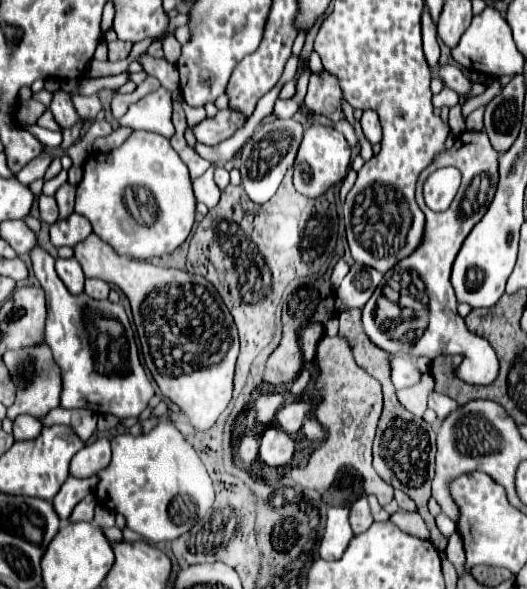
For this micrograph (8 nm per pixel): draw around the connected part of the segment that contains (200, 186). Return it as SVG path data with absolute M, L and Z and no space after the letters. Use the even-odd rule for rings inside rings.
M212 165L204 175L200 175L198 179L192 181L196 201L204 203L204 205L210 207L210 209L212 209L212 207L218 203L218 199L220 199L220 189L218 189L218 185L214 183L212 173L214 173L214 165Z

